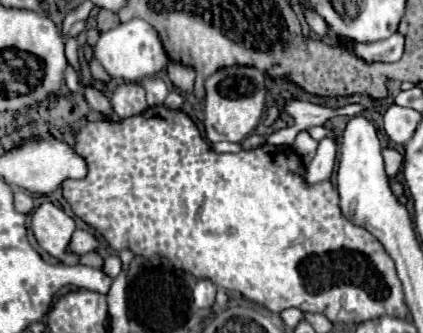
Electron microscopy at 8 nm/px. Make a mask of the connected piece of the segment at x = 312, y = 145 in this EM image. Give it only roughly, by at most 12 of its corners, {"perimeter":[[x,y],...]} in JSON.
{"perimeter":[[308,132],[296,136],[292,148],[302,162],[314,158],[318,142]]}

